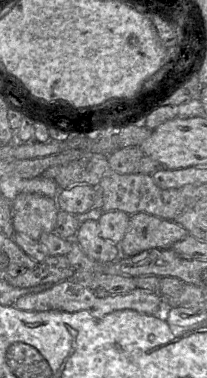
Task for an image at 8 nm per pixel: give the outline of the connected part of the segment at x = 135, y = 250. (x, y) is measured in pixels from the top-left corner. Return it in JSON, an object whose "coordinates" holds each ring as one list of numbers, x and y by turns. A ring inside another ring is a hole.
{"coordinates":[[148,213,130,215,126,233,119,243,121,256,131,257,153,248,169,249,188,232,174,221]]}

